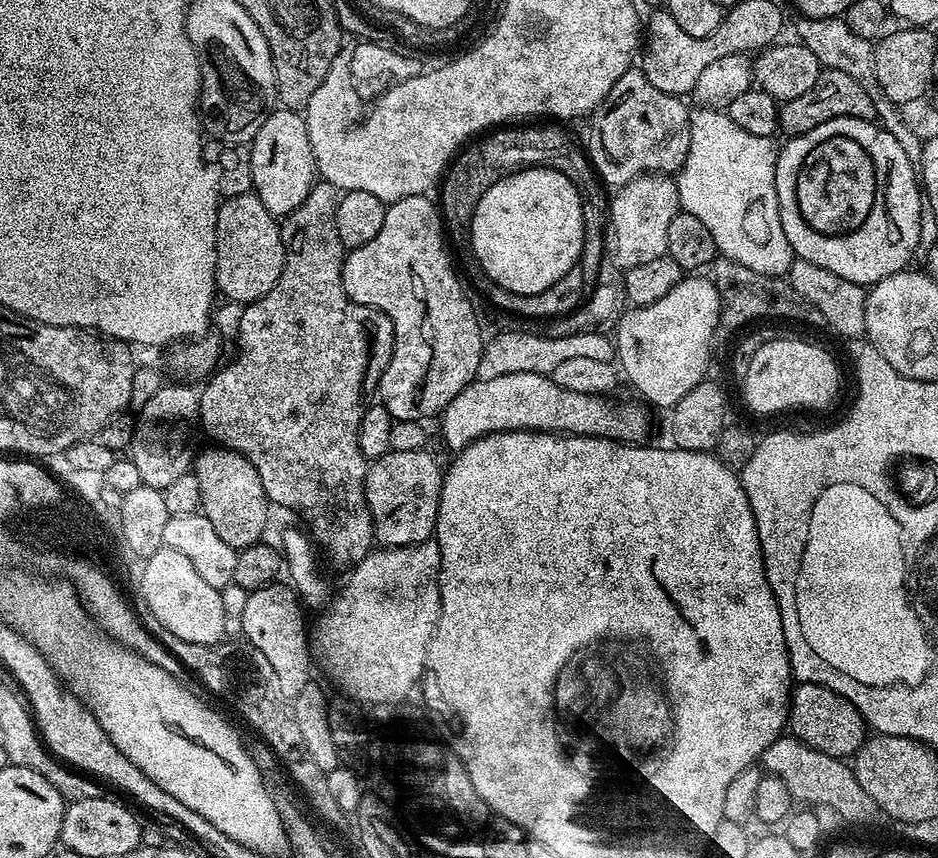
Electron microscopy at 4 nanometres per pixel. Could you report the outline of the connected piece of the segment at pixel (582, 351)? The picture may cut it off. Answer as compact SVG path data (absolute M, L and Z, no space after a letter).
M603 331L574 333L572 337L546 338L530 332L500 332L484 346L483 363L492 367L493 373L518 374L519 372L543 372L550 374L554 366L566 362L569 358L598 358L611 361L614 356L614 344L604 337Z

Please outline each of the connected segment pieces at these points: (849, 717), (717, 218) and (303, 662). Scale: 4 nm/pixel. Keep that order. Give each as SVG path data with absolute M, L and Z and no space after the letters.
M803 682L793 687L790 697L790 732L815 752L841 758L855 757L866 739L864 719L849 700L842 698L842 694L834 694L834 690L821 684Z
M700 106L688 117L690 126L690 150L684 159L684 167L675 177L683 211L694 214L702 226L714 238L717 253L721 257L737 260L742 266L750 266L758 274L783 277L792 265L794 253L782 230L782 218L778 210L776 193L777 145L771 136L759 136L742 130L738 122L728 117L727 111Z
M273 582L267 584L265 588L254 588L249 591L248 597L246 598L246 610L242 610L242 614L238 618L238 624L240 628L244 631L245 641L248 644L255 644L260 647L264 652L268 652L268 660L272 660L272 667L276 669L276 679L278 680L278 686L285 692L288 698L295 698L300 691L302 691L305 686L310 683L310 676L308 676L308 644L310 648L310 642L304 638L304 616L300 613L300 608L302 609L301 601L298 599L295 591L287 583L280 584L281 582Z

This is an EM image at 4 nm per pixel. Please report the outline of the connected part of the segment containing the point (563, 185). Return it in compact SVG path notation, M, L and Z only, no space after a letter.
M543 166L522 168L518 172L504 174L480 194L480 200L472 211L470 225L471 255L485 275L497 284L519 296L538 294L558 278L577 267L580 251L583 250L582 206L578 190L558 170Z

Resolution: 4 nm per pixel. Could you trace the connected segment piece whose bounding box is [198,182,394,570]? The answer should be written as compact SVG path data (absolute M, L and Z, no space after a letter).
M317 182L313 184L310 194L302 198L302 206L298 206L283 221L280 229L282 242L284 243L285 262L282 266L281 276L277 284L265 294L260 300L243 305L240 321L236 324L236 352L240 357L232 360L228 365L217 367L215 371L207 377L208 385L198 392L200 401L200 411L198 413L199 427L204 427L213 436L217 445L229 448L231 452L242 454L258 470L258 478L262 478L262 490L266 490L269 501L280 508L289 508L292 512L297 512L302 519L308 523L307 531L314 541L315 547L321 553L332 559L332 564L336 568L351 570L360 563L362 558L366 558L374 544L374 533L372 530L372 515L370 506L366 502L364 493L364 483L368 473L369 461L365 460L362 450L358 450L358 426L362 422L362 414L366 407L364 391L375 393L380 383L380 376L386 370L386 366L392 357L392 347L394 346L394 330L390 318L385 312L380 312L372 308L369 304L359 304L354 302L344 292L342 286L342 266L346 249L343 242L338 238L336 229L336 211L340 196L338 189L333 184L327 182Z

